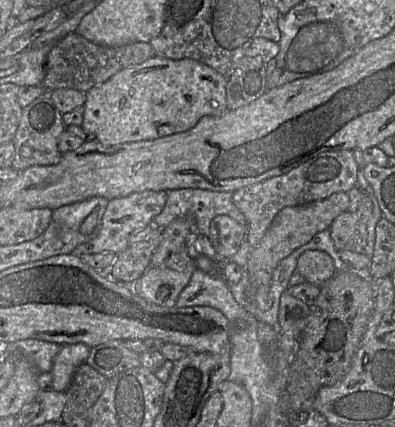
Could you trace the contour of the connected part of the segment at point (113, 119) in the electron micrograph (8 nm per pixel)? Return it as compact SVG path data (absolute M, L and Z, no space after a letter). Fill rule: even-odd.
M153 56L141 64L124 68L86 93L82 128L93 133L104 146L154 140L192 129L204 116L218 116L227 110L226 79L213 68L191 58Z

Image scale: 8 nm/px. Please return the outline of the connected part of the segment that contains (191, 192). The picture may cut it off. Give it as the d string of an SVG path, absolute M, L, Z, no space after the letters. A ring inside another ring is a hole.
M199 188L168 190L165 206L153 219L152 225L163 229L174 219L187 213L195 216L196 232L205 237L209 236L211 221L218 215L227 215L246 225L244 215L233 203L232 193Z

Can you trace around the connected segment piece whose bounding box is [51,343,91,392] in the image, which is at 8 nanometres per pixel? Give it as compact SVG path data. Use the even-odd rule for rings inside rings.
M84 343L62 345L51 370L54 391L66 392L78 367L87 361L90 349Z

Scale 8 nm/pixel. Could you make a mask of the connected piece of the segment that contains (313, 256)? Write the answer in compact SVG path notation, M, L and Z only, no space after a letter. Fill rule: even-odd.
M308 250L297 261L298 272L306 283L321 287L336 273L334 261L324 251Z

